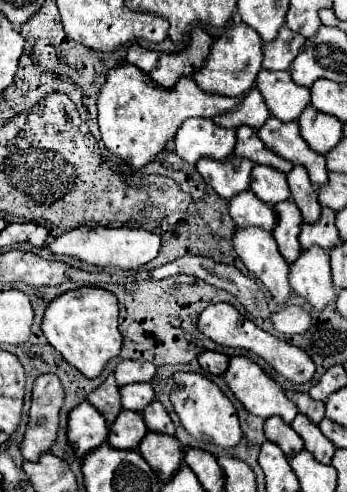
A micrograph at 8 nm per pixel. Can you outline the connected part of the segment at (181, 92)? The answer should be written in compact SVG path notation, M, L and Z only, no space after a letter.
M120 63L106 73L106 83L102 85L102 89L98 93L98 123L100 123L100 131L102 131L102 141L106 143L106 147L114 155L124 159L128 165L132 165L134 169L140 169L146 163L150 163L162 149L166 149L166 143L174 139L174 135L184 119L188 119L188 117L208 117L210 119L214 115L234 109L238 103L240 103L240 99L236 99L236 97L224 97L224 95L202 91L196 85L196 81L186 75L180 77L174 87L164 89L164 87L156 85L138 67L134 67L130 63Z

